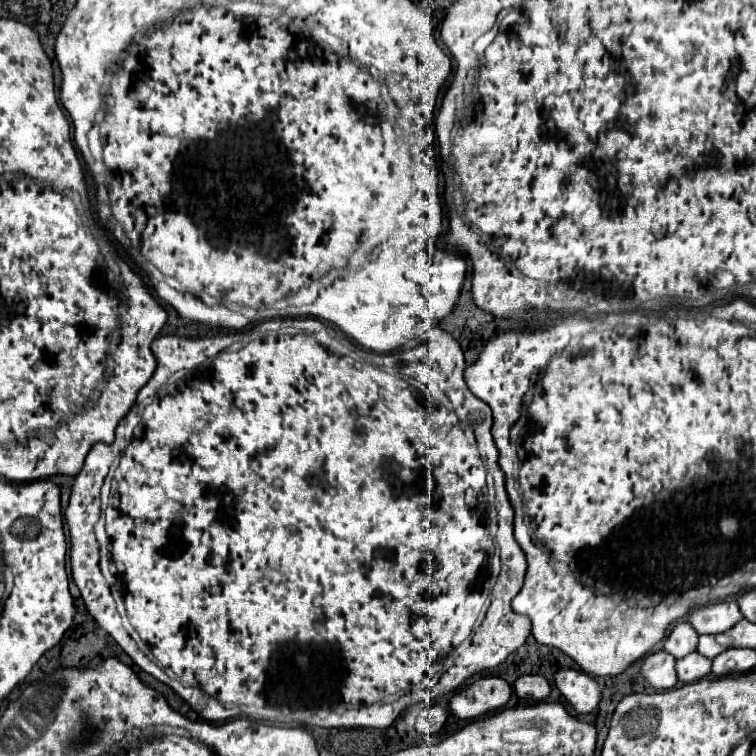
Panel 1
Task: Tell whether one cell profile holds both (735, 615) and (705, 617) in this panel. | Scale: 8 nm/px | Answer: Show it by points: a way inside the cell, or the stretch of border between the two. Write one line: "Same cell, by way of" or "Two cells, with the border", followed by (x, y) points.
Same cell, by way of (720, 612)

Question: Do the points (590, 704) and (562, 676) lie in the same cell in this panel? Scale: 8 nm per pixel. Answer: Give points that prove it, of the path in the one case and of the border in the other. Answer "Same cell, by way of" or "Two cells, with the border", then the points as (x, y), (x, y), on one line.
Same cell, by way of (563, 686)

